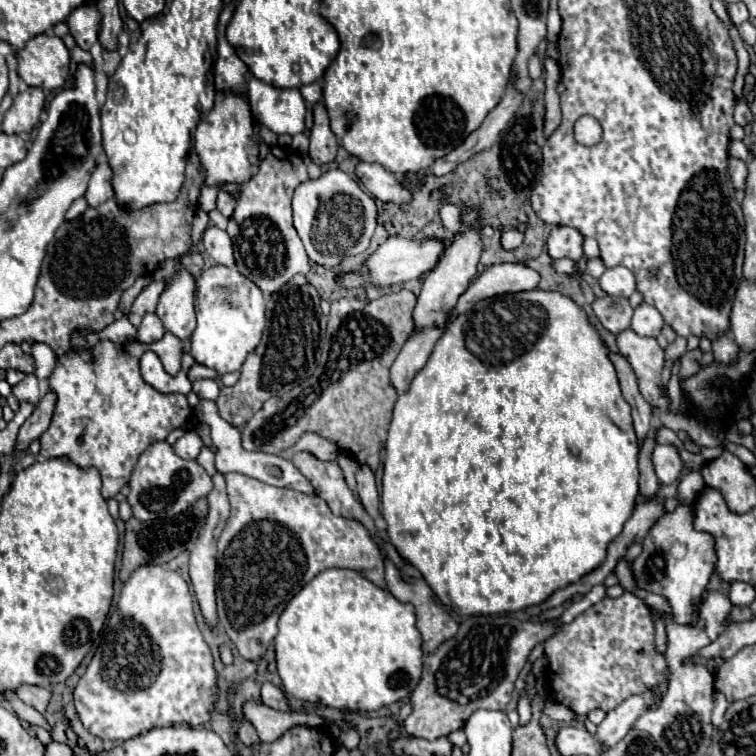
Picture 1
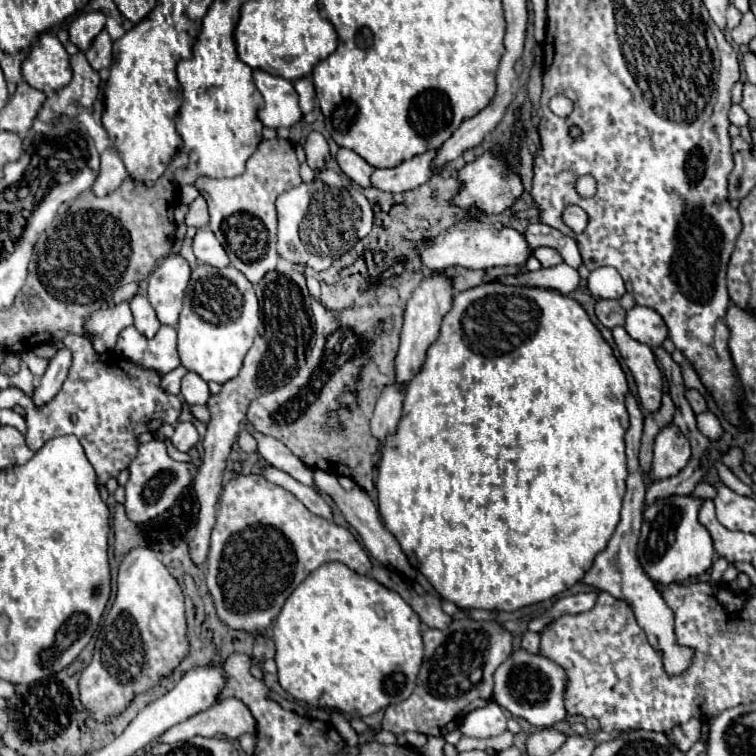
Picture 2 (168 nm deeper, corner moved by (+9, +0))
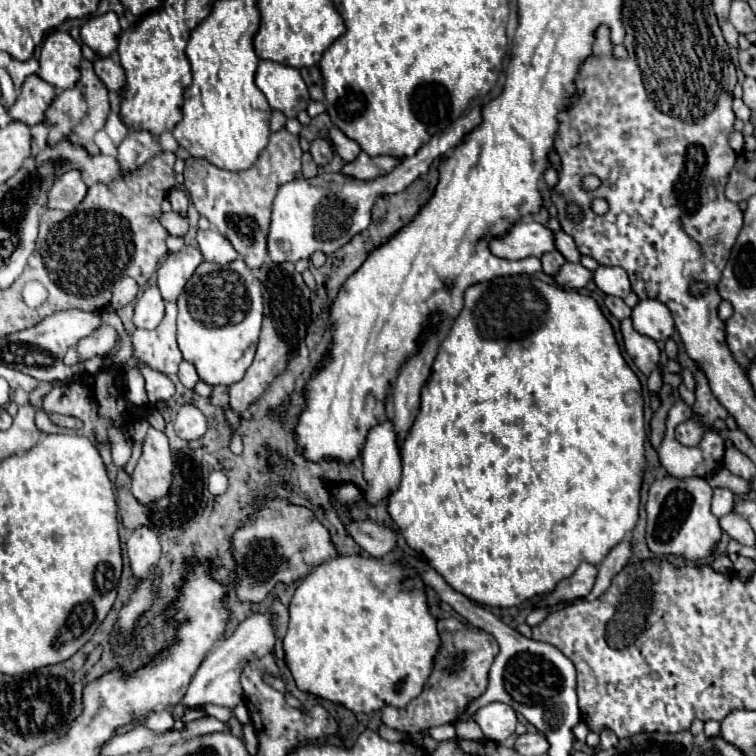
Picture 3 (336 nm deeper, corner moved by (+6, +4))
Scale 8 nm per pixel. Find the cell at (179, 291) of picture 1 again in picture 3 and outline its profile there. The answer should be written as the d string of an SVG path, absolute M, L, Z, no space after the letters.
M184 245L180 251L170 253L158 269L158 287L164 301L176 301L182 293L186 281L192 277L194 269L202 263L202 253L198 247Z

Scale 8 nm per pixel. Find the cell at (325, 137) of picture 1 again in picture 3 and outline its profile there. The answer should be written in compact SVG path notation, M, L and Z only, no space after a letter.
M314 139L310 145L310 153L312 153L316 165L328 165L332 159L332 147L326 139Z

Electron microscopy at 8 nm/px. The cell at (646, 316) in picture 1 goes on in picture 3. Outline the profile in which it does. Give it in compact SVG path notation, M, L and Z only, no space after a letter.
M644 299L632 309L634 329L654 341L666 341L674 333L674 319L666 305L654 299Z

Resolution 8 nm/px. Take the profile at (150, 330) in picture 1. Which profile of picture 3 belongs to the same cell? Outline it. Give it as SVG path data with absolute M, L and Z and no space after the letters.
M156 285L148 287L134 307L134 325L140 329L154 329L164 317L164 299Z

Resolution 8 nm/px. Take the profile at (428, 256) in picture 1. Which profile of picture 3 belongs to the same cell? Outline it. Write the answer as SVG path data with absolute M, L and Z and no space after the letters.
M518 221L512 225L510 233L506 237L494 239L490 243L490 249L498 257L506 257L510 261L524 259L524 257L542 257L548 251L554 251L554 233L536 221Z

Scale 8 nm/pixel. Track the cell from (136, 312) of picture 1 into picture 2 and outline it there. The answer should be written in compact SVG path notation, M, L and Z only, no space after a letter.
M123 301L115 307L99 309L99 313L93 313L87 319L87 335L95 349L103 353L103 349L113 349L115 347L115 337L119 335L121 329L133 325L133 315L129 301Z

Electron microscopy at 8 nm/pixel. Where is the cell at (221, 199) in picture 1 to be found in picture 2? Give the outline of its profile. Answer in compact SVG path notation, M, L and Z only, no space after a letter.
M197 197L191 205L189 205L189 213L185 217L187 227L197 227L203 229L209 225L209 211L207 211L207 201L203 197Z

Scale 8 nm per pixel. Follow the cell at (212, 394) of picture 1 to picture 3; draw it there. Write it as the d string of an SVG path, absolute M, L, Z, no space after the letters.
M182 361L182 363L180 363L180 369L178 369L178 379L182 381L182 385L184 385L186 389L192 389L192 387L196 385L196 381L198 381L198 375L196 375L194 365L188 363L188 361Z

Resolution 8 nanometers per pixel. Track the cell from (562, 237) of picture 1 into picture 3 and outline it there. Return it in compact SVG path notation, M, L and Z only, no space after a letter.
M550 251L550 253L544 253L542 255L542 271L546 275L556 275L558 269L566 263L564 255L560 251Z

